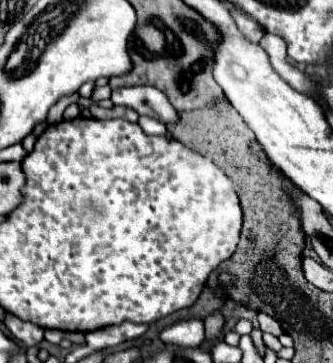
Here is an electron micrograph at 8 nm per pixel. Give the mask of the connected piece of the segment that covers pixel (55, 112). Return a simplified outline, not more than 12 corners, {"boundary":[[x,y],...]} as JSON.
{"boundary":[[79,93],[61,98],[50,110],[46,121],[63,120],[65,109],[79,99]]}

